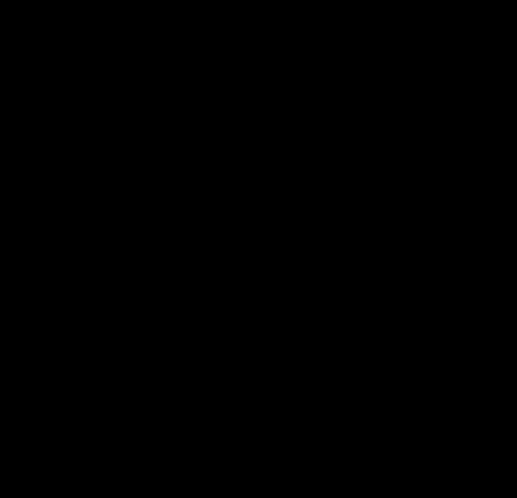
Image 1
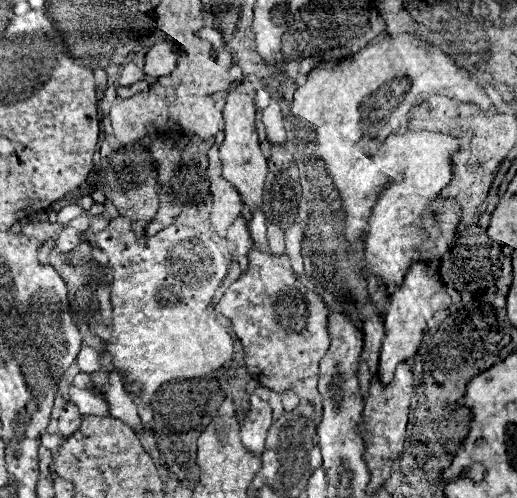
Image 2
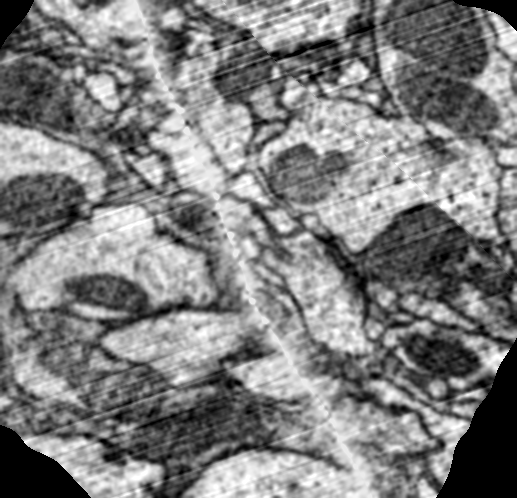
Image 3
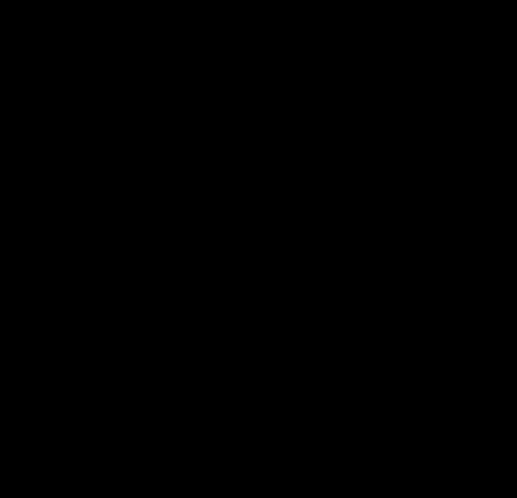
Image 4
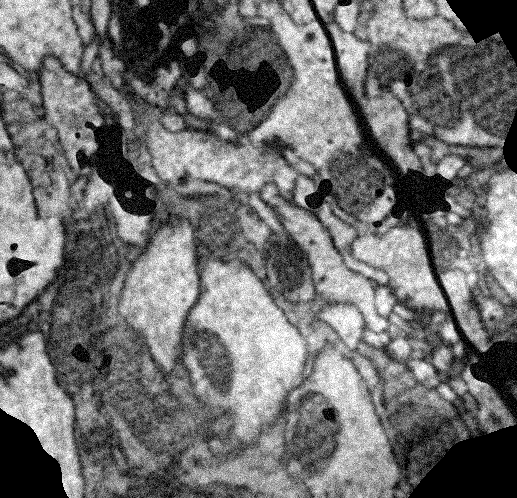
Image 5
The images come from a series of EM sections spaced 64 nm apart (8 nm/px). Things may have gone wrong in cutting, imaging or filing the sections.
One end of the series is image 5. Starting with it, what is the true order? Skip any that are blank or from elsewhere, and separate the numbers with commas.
5, 3, 2

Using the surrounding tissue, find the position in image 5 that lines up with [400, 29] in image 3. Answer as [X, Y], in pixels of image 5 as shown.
[495, 119]

